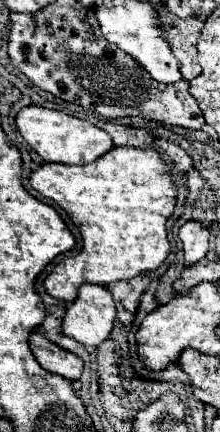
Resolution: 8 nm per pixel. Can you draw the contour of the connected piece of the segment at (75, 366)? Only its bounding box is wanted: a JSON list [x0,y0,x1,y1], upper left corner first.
[29,332,83,380]

